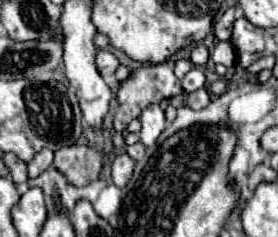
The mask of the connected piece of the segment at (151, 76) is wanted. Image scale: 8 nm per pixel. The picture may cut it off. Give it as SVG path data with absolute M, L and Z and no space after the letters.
M167 60L161 64L149 64L137 68L129 74L125 82L119 84L117 100L119 110L115 114L115 130L123 132L127 124L141 114L149 104L159 104L163 98L185 94L181 80L173 72L175 62Z

